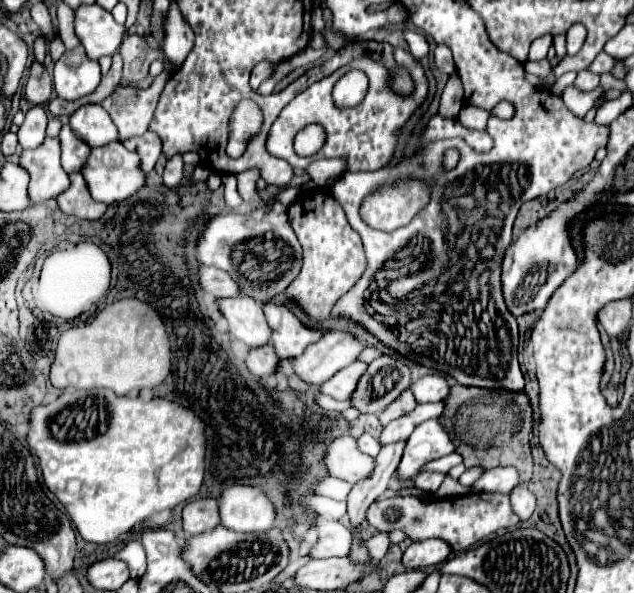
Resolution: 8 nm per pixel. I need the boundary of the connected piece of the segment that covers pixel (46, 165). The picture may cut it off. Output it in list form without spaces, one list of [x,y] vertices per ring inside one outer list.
[[[46,137],[36,149],[24,149],[18,165],[30,175],[28,197],[32,203],[54,199],[70,185],[68,173],[60,167],[56,137]]]

